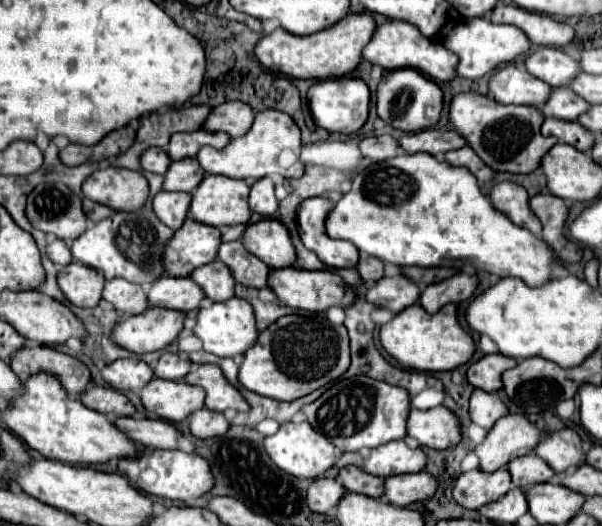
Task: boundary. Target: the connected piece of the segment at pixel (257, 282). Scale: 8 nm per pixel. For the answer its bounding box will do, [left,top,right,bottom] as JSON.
[218,240,268,288]

